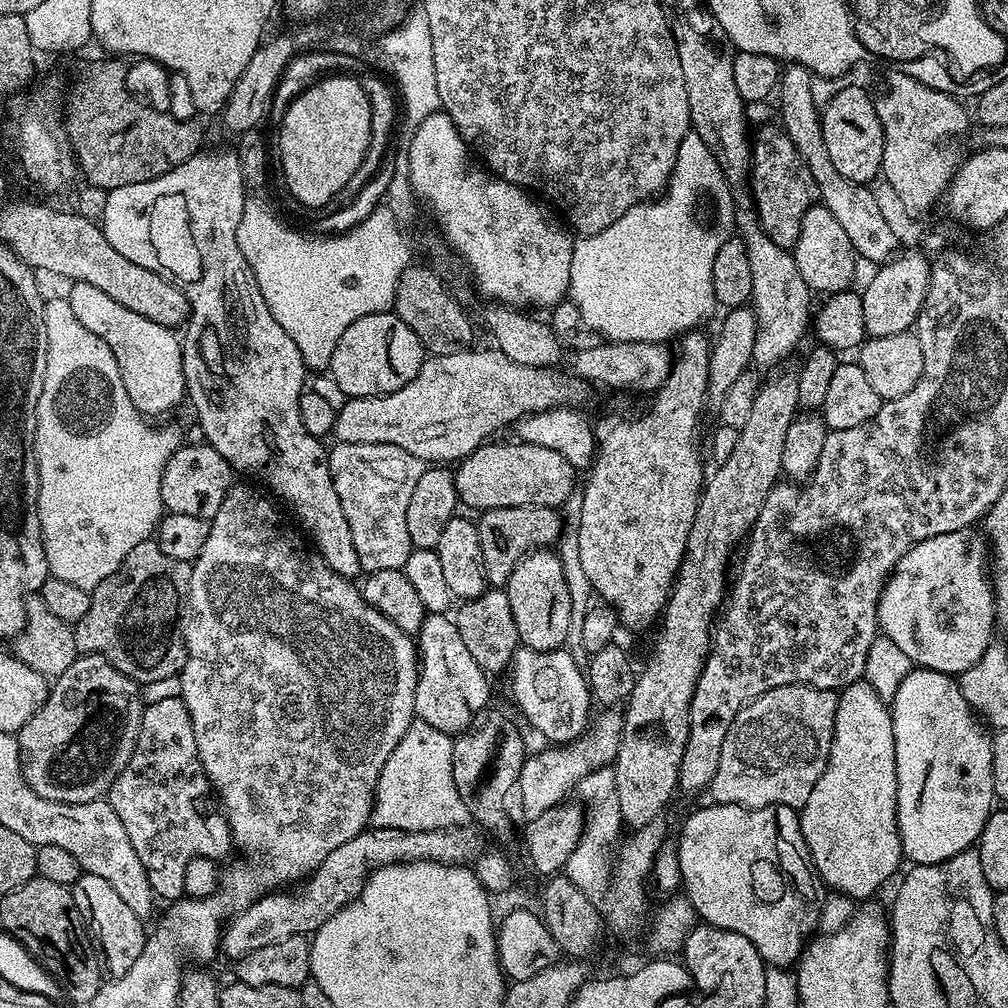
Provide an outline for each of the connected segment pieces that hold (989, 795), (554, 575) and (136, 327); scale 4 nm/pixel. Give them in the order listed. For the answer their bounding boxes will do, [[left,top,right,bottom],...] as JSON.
[[890,667,997,865],[506,550,574,652],[66,282,185,416]]

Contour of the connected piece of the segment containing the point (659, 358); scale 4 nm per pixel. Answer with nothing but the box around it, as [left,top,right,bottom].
[572,340,674,393]

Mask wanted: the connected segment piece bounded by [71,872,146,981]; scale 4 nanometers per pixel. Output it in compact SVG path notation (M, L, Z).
M84 872L76 879L76 883L71 885L74 906L78 906L80 919L84 921L84 927L88 929L95 947L98 949L100 957L100 971L105 981L117 980L134 966L138 954L142 954L142 946L146 939L145 921L122 898L118 895L118 890L110 886L103 878L98 878L98 874Z

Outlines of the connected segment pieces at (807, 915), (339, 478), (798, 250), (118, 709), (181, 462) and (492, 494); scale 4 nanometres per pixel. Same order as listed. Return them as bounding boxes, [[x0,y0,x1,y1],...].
[[674,802,822,969],[328,444,426,573],[794,202,858,294],[18,655,145,804],[162,442,234,521],[454,442,578,510]]

